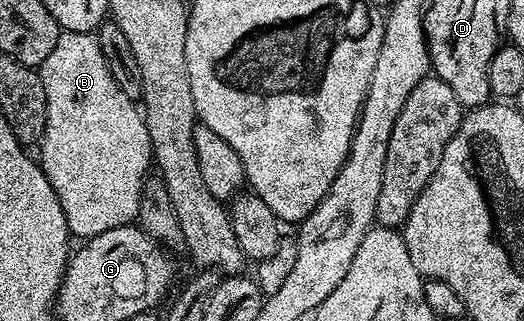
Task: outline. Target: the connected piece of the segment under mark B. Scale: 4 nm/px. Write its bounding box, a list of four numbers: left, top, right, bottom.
[38,31,154,238]

